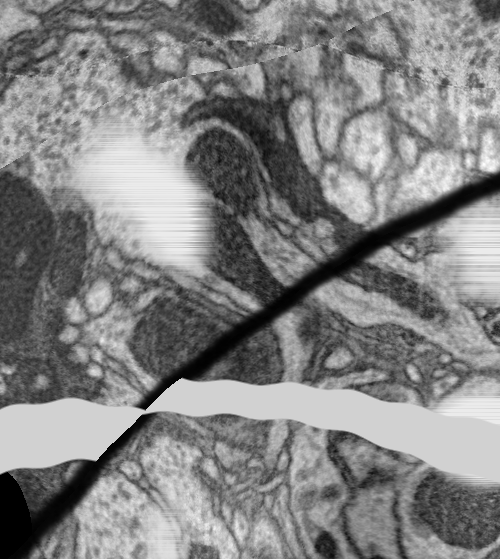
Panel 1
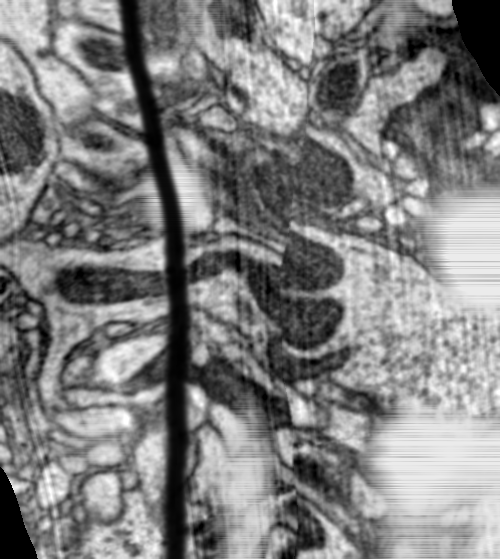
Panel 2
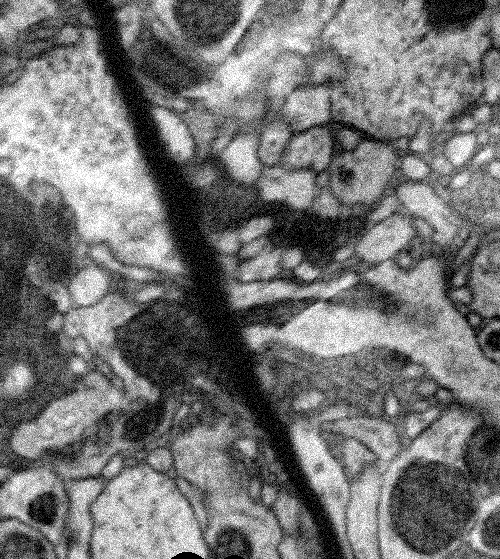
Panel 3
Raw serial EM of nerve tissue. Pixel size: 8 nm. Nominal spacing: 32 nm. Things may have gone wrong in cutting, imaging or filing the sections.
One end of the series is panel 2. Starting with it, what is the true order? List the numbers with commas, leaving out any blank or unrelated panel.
2, 1, 3

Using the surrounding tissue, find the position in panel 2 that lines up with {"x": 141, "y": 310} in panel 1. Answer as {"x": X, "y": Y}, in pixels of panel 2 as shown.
{"x": 352, "y": 205}

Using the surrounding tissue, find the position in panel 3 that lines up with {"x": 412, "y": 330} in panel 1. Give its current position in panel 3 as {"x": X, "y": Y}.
{"x": 396, "y": 351}

